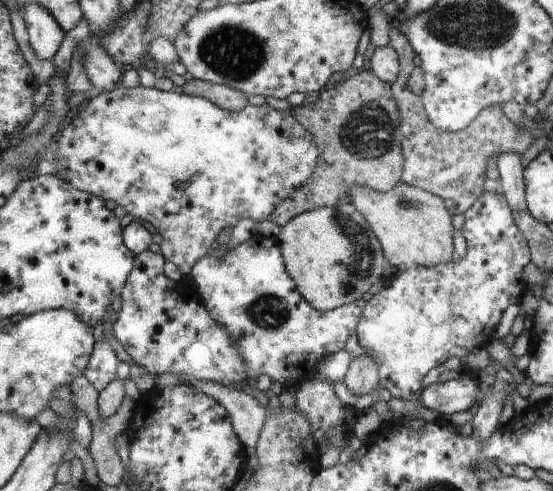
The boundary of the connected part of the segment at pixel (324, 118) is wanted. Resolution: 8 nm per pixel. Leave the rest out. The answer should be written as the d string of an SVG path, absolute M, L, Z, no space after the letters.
M371 69L358 70L349 73L341 84L335 88L324 90L317 96L313 107L302 107L291 113L304 126L308 133L312 133L313 140L320 151L320 158L316 170L303 187L292 192L291 196L283 200L272 212L270 220L277 226L291 222L296 216L304 212L313 212L318 208L329 208L332 205L342 205L350 202L349 190L353 185L366 186L379 192L391 191L401 182L404 174L404 156L401 156L401 132L393 122L399 118L398 106L392 92L392 85L382 81Z

